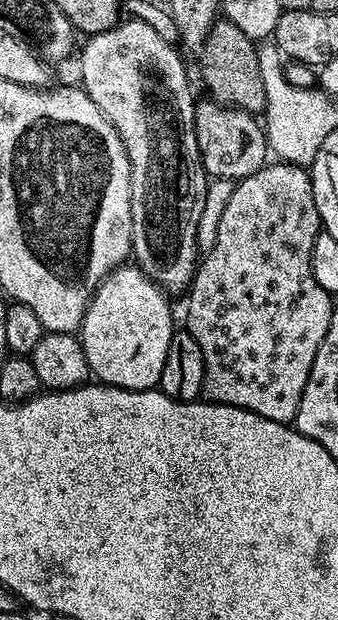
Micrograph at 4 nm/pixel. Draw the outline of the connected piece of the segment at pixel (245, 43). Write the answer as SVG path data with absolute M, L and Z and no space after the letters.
M225 19L217 20L206 35L206 43L198 57L204 85L212 92L209 93L211 100L253 115L263 110L266 94L262 87L261 72L258 71L257 46L257 42L246 36L234 23Z

